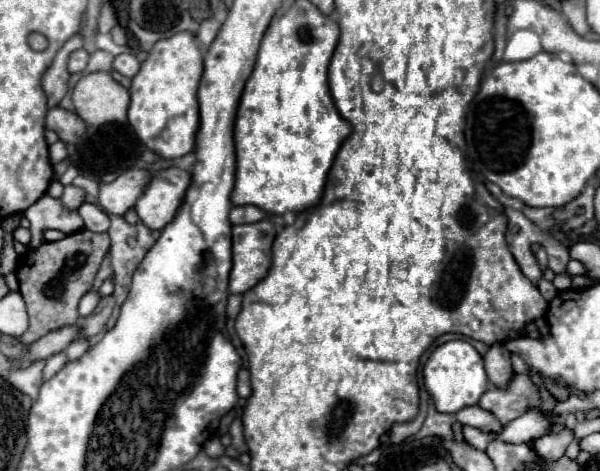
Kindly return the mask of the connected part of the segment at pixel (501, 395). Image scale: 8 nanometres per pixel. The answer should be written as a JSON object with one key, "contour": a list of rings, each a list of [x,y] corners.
{"contour":[[[511,375],[505,389],[487,389],[479,399],[479,407],[491,411],[503,425],[507,425],[529,407],[539,409],[539,397],[521,395],[521,381],[515,381],[515,375]]]}

